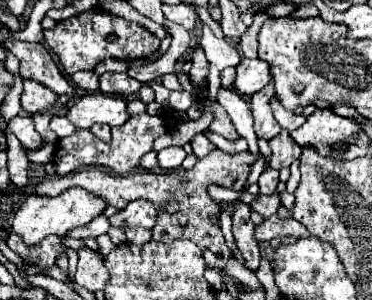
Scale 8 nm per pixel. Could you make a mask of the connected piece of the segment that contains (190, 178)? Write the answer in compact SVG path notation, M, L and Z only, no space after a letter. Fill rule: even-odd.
M220 149L212 151L210 155L206 155L204 159L200 159L190 171L168 171L168 173L130 173L130 175L110 175L108 171L102 169L84 169L84 171L76 171L64 177L48 177L46 183L40 183L36 187L38 195L58 195L70 187L84 187L86 191L106 199L110 205L116 205L120 209L124 209L130 201L136 199L148 199L152 203L156 203L158 207L164 205L170 197L176 199L180 203L180 207L184 209L184 213L174 213L174 215L162 215L164 219L168 217L168 227L160 233L168 233L168 241L164 243L172 243L174 239L190 239L194 241L200 249L202 249L206 267L212 269L224 269L224 265L230 259L230 249L224 243L224 235L218 227L218 215L220 215L220 203L216 203L208 193L206 193L206 185L208 183L220 183L222 187L240 191L244 189L248 175L250 175L250 167L258 157L252 155L250 151L238 153L238 155L228 155Z

